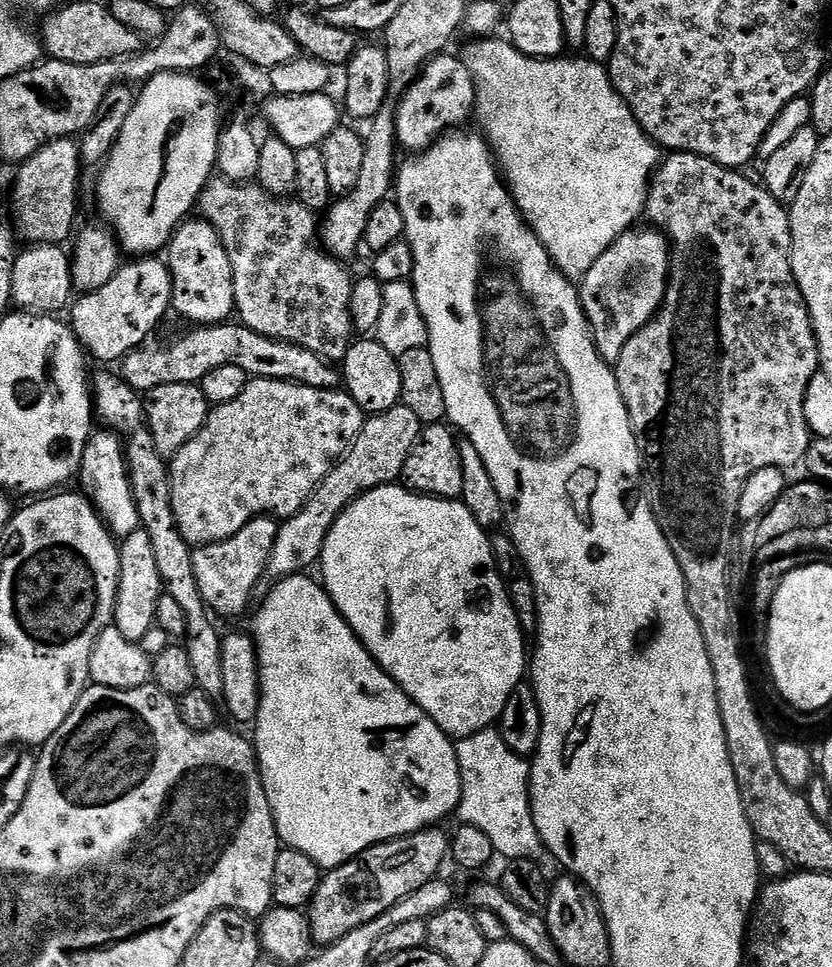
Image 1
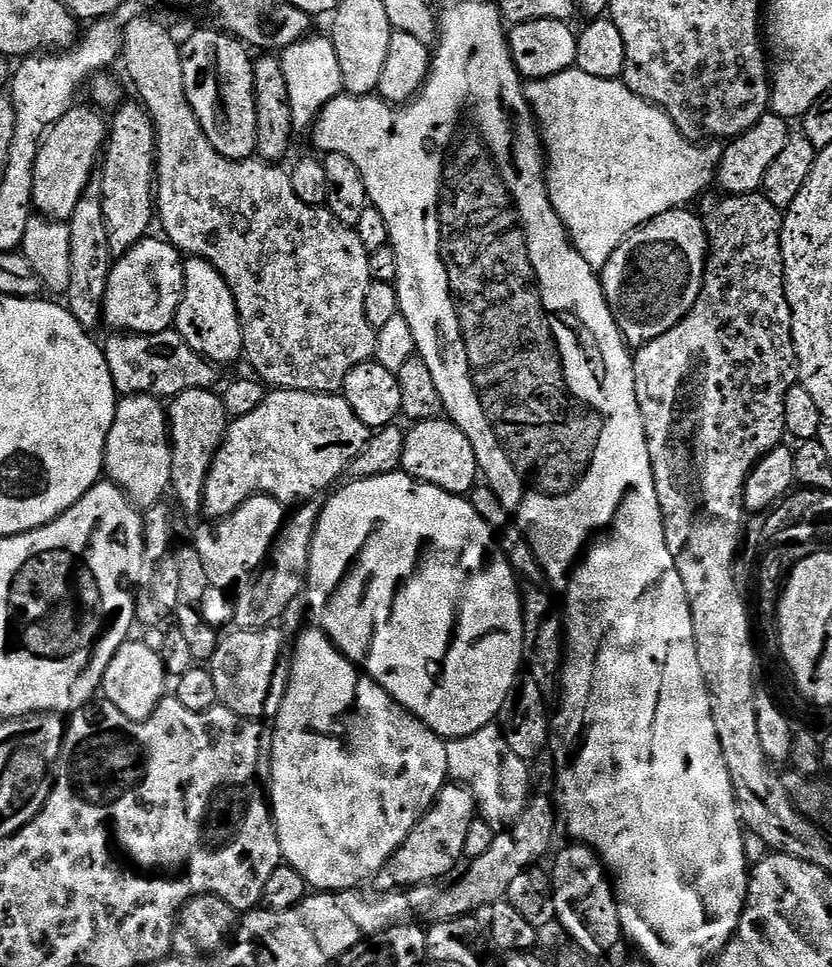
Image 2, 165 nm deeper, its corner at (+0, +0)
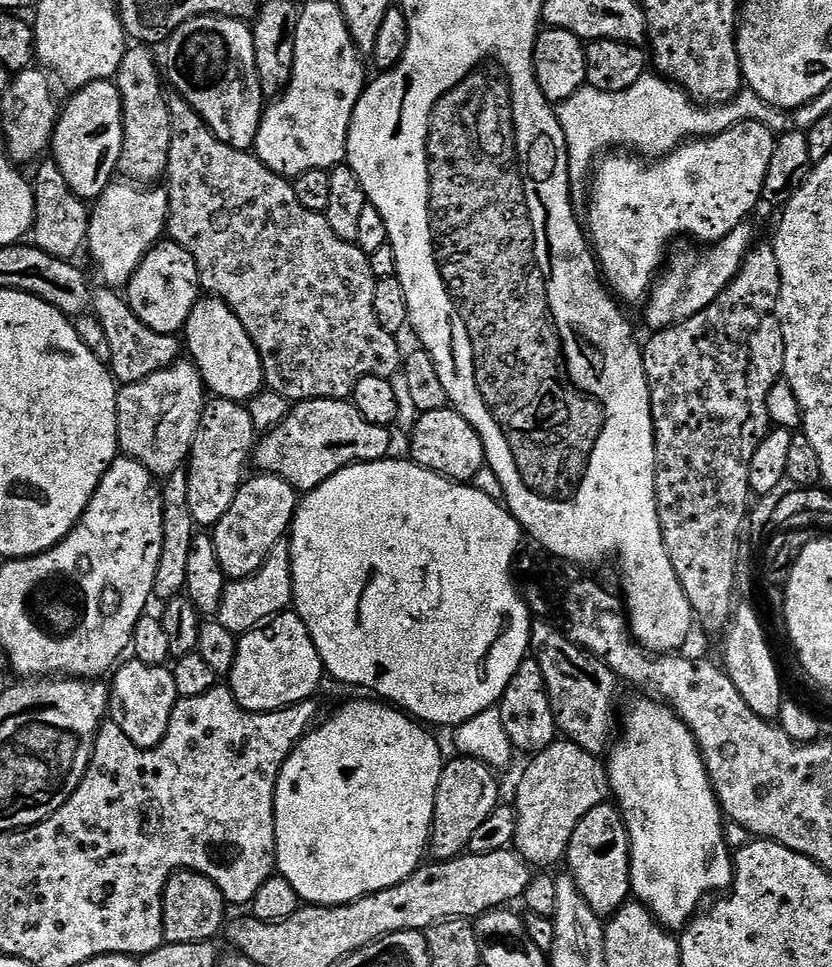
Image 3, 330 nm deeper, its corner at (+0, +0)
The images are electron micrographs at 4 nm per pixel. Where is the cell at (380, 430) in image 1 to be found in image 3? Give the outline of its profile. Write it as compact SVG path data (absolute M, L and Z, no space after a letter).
M283 539L274 546L274 550L270 550L266 562L262 562L253 576L247 576L239 582L225 583L218 619L222 626L226 626L226 630L243 634L292 607L292 555L288 540Z

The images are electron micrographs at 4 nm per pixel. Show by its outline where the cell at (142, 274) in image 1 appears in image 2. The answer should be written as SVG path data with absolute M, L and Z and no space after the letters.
M145 238L112 265L104 299L105 325L124 334L167 332L175 325L176 311L184 293L184 260L179 248L167 239Z

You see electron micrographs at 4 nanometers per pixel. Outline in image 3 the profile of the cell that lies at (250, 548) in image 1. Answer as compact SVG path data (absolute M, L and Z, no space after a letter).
M256 474L240 485L234 502L222 514L220 521L211 529L214 553L218 566L229 581L239 582L253 576L266 562L270 550L279 540L285 539L292 526L292 515L296 513L298 493L280 476Z

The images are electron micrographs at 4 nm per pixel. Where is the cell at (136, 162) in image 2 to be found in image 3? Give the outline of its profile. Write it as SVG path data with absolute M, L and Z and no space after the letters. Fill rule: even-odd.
M148 46L132 47L125 51L122 66L118 66L114 77L116 89L122 100L122 118L124 119L124 137L118 172L125 181L148 186L156 182L151 182L151 180L156 180L159 176L161 179L168 171L169 97L164 96L165 85L162 83L162 73L153 49ZM160 80L162 85L160 85Z

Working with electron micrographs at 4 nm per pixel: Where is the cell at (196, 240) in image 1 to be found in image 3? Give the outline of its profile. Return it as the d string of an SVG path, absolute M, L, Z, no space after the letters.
M209 295L197 299L183 326L182 344L187 355L188 352L192 355L189 356L191 363L199 370L205 389L213 397L247 402L265 387L264 367L258 350L226 302Z

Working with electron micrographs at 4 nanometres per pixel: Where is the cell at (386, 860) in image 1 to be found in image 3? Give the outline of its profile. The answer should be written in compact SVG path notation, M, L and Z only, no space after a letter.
M469 756L449 759L442 770L434 798L434 818L430 837L430 856L433 861L453 860L467 849L470 837L501 803L497 773Z

